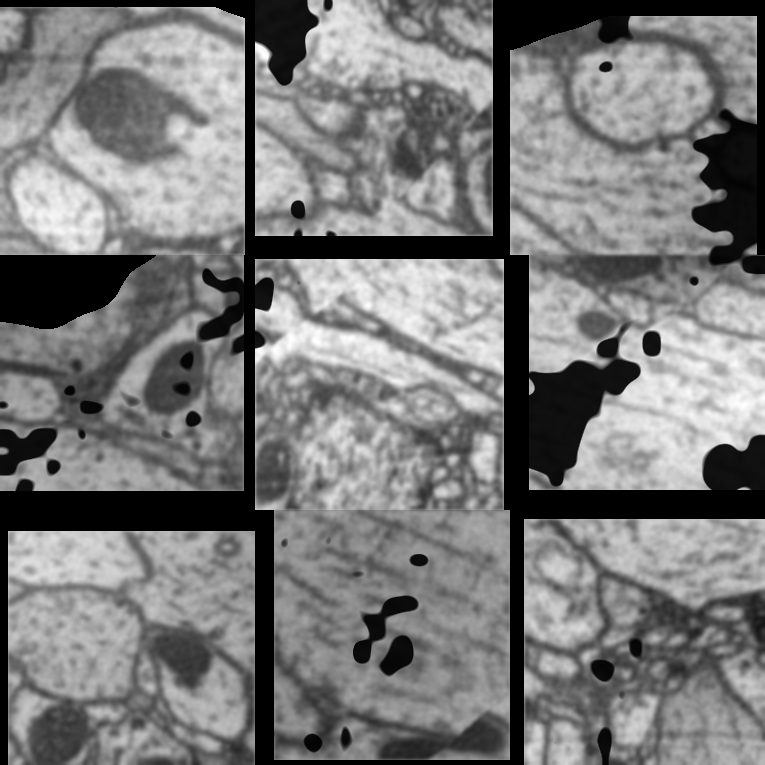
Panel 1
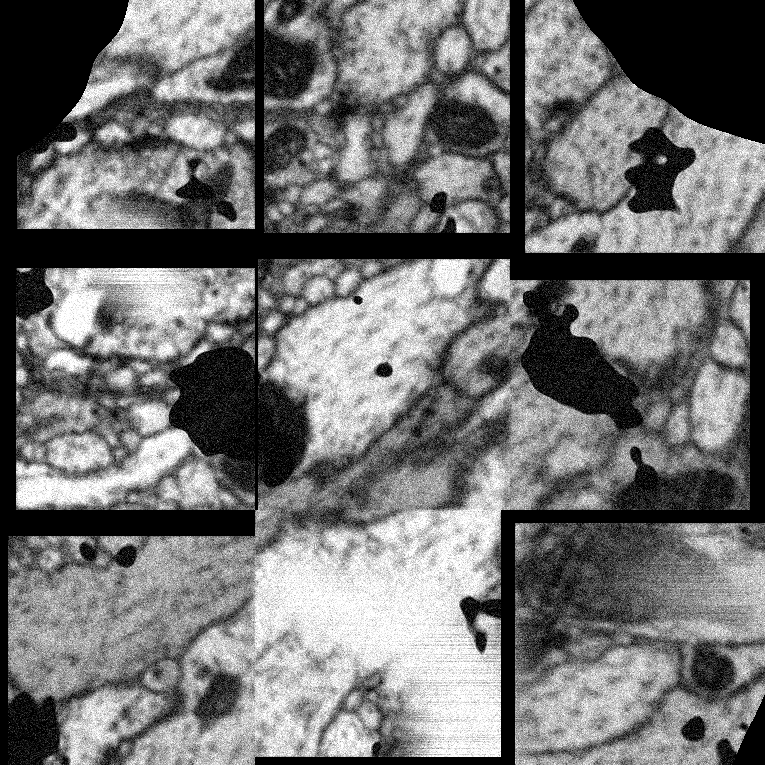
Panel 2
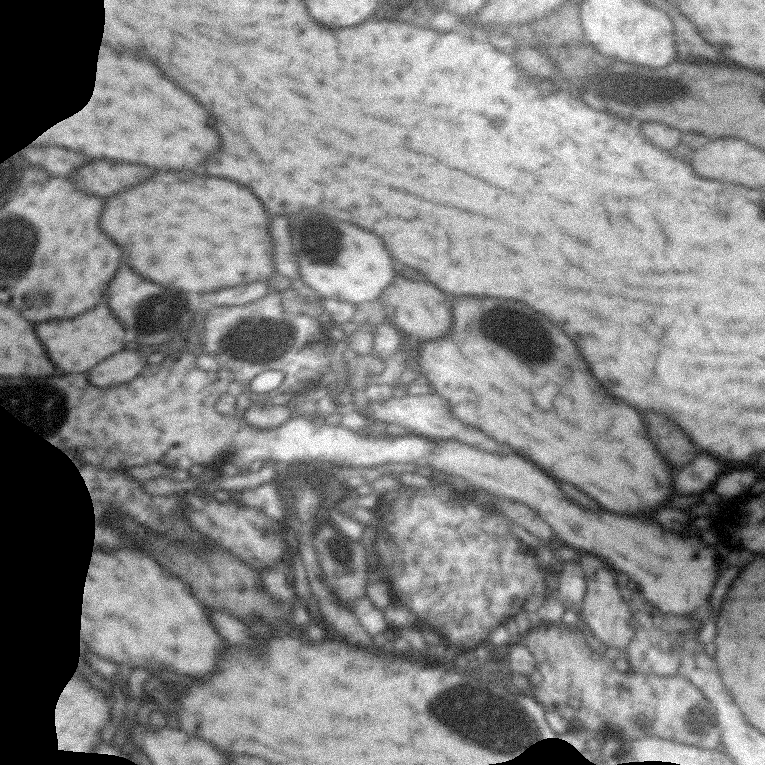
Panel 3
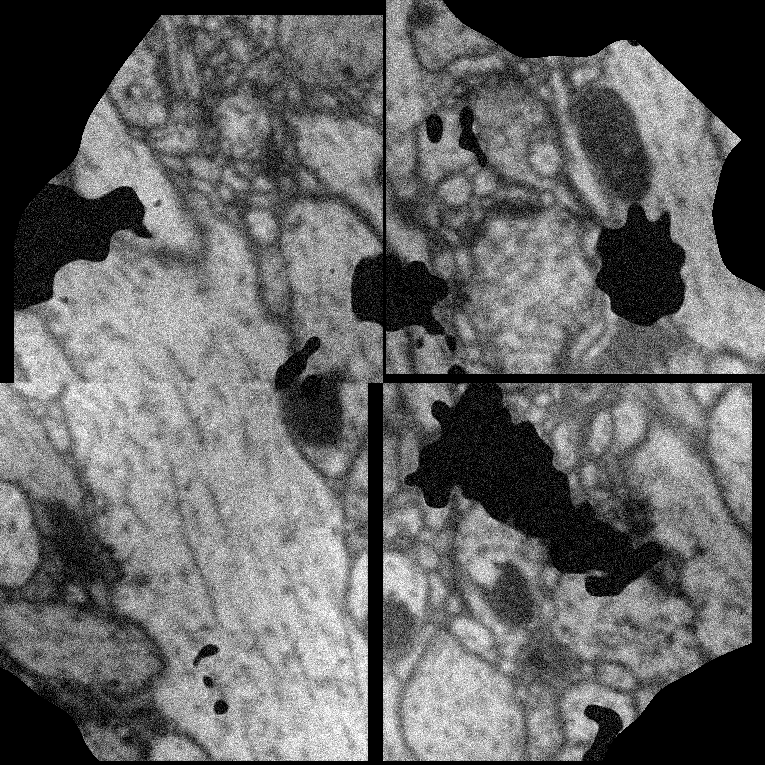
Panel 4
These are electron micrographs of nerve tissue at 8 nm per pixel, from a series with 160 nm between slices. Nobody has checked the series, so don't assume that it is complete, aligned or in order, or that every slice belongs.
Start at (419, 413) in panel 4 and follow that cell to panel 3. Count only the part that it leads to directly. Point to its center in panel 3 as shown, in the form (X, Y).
(428, 414)

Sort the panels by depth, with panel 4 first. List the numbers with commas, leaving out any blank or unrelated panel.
4, 3, 1, 2

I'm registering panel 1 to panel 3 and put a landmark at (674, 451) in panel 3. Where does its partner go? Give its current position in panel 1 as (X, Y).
(634, 591)

